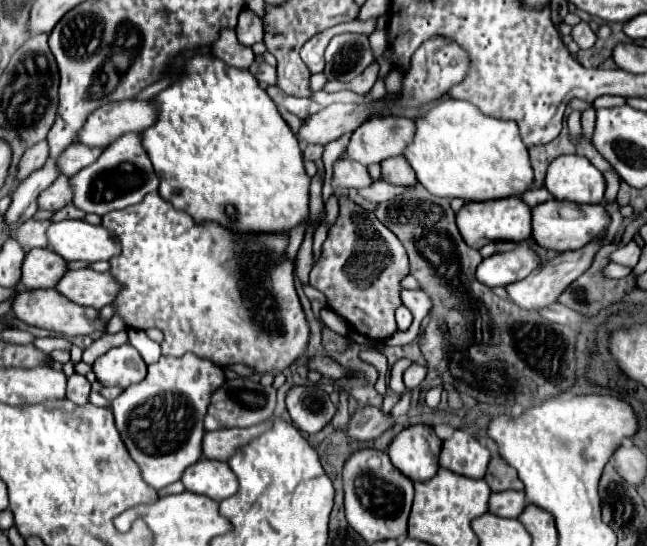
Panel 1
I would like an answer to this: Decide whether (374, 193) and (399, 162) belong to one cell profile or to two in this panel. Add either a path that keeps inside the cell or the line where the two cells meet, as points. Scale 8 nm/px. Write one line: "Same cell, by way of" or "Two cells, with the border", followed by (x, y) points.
Two cells, with the border (380, 178), (383, 179), (383, 181), (390, 183), (391, 185), (409, 187)

